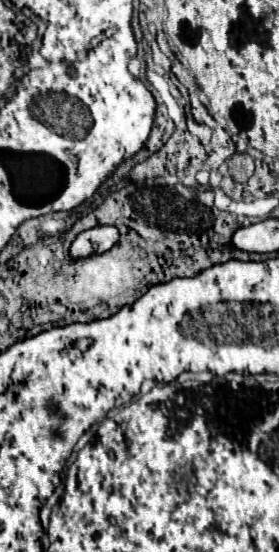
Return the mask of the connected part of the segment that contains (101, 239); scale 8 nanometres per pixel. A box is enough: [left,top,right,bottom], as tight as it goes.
[70,225,120,259]

